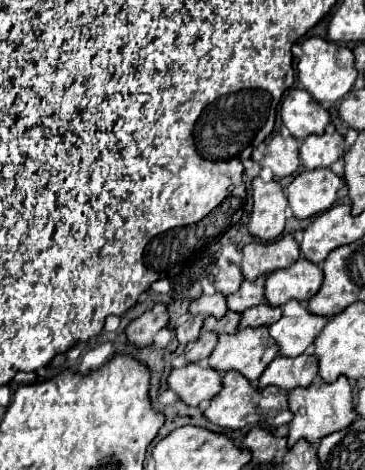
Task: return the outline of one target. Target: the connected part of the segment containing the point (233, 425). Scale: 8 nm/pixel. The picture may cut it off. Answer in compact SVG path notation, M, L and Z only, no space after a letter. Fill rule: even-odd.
M225 372L221 376L221 384L223 384L223 390L211 400L207 410L203 410L203 416L209 422L229 430L241 430L249 424L267 424L267 426L279 428L291 422L291 410L287 406L287 398L279 388L267 386L265 390L257 390L251 382L247 382L247 378L235 372Z

